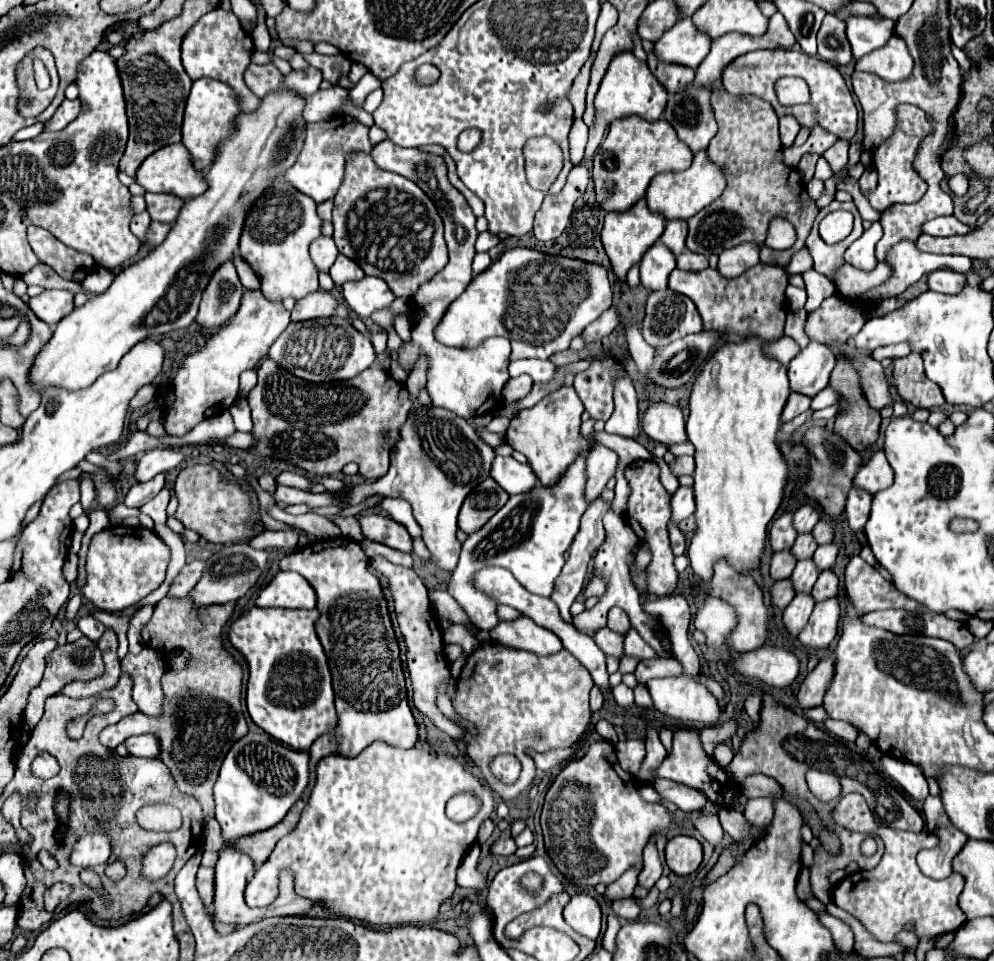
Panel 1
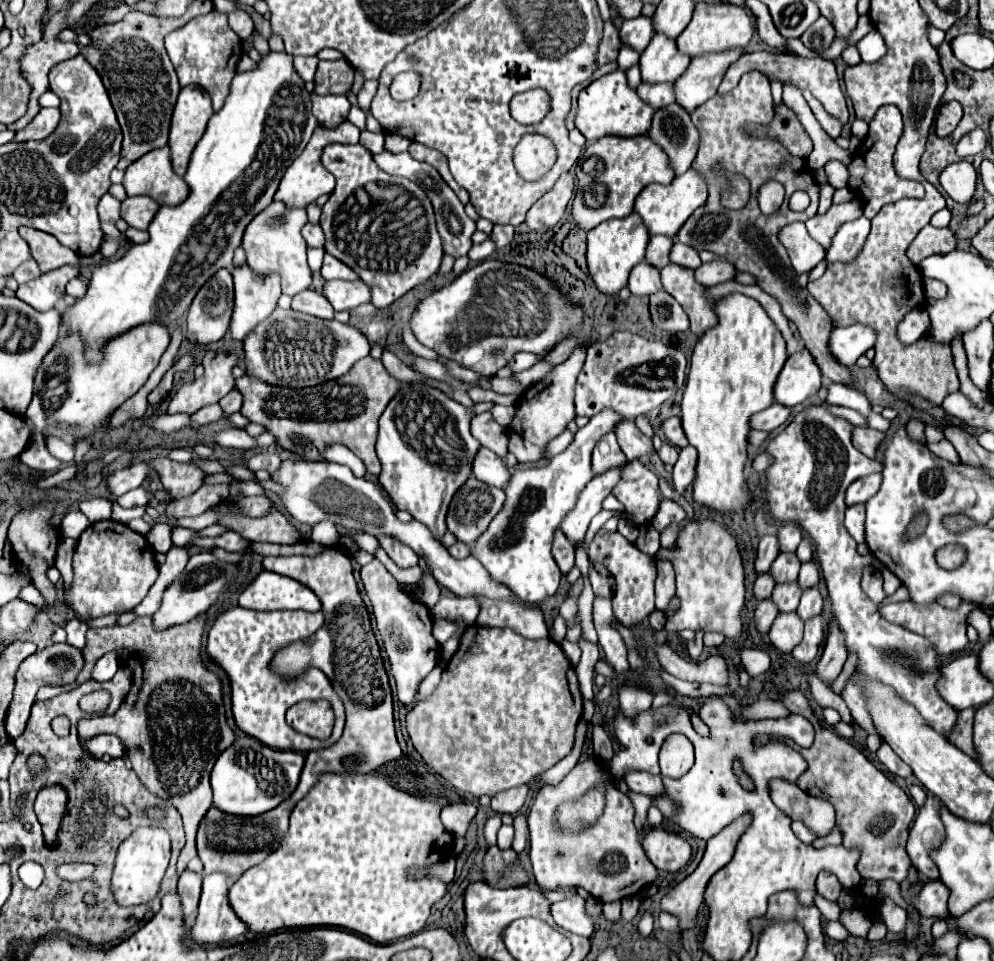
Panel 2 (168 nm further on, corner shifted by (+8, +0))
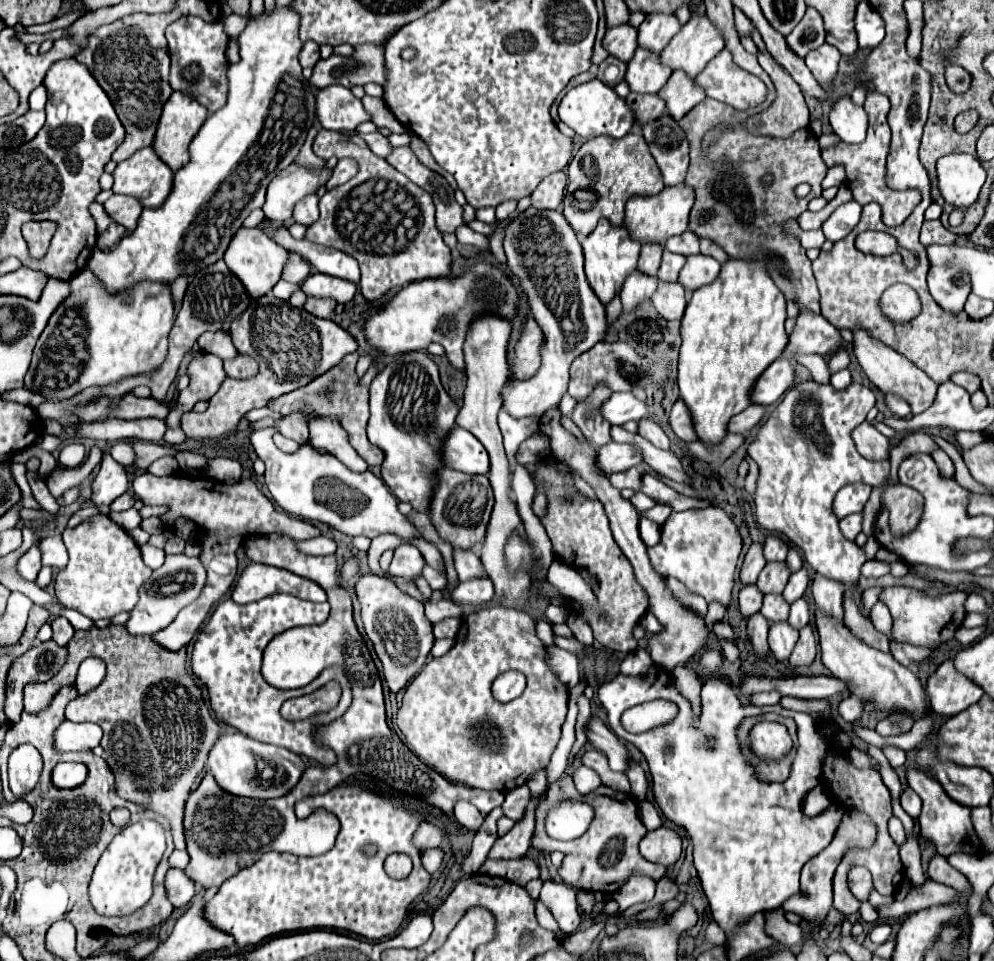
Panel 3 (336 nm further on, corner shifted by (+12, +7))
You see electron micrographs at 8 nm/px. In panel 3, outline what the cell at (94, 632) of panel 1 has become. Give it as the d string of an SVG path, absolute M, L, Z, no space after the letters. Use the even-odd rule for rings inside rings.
M56 617L50 625L54 629L54 637L52 639L58 645L68 645L70 639L72 639L72 635L74 635L74 627L70 625L70 621L66 617Z

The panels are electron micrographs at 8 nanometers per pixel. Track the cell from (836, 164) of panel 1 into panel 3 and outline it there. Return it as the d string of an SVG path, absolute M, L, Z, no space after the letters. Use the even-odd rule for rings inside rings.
M734 9L734 21L736 21L736 31L738 31L740 37L752 37L754 25L740 9Z

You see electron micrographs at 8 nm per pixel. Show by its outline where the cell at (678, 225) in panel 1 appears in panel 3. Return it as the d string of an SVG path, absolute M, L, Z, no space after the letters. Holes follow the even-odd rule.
M644 243L638 259L638 269L648 275L656 275L660 261L662 261L662 251L664 247L660 243Z

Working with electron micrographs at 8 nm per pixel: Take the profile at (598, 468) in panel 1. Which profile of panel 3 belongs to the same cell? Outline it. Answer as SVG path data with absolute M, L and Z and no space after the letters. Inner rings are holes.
M602 385L596 387L592 391L592 395L588 399L584 399L582 403L578 403L576 409L574 409L574 413L572 413L574 423L580 427L580 431L586 437L586 441L594 449L598 449L598 447L602 447L602 445L606 445L606 443L612 441L612 437L610 437L610 425L608 425L608 421L604 421L600 417L600 411L598 411L600 403L606 401L610 397L610 393L612 391L608 387L602 387Z

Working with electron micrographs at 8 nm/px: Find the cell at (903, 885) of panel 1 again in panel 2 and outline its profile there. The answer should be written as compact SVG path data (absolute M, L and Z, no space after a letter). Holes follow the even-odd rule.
M926 882L918 888L918 894L912 892L912 902L922 916L928 918L946 918L948 916L948 896L950 890L940 882Z

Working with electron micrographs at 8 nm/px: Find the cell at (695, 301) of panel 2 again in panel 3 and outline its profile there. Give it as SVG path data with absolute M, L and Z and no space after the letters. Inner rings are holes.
M664 251L664 255L662 255L662 265L660 265L660 269L658 269L658 277L660 277L662 281L678 281L678 273L680 273L680 269L684 267L684 263L686 263L686 257L684 257L684 255Z

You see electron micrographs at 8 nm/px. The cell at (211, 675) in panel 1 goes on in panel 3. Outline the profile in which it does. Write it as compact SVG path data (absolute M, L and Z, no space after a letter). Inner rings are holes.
M124 625L76 631L68 643L68 663L60 673L47 682L24 687L24 711L44 710L62 685L74 685L78 665L88 657L100 657L106 663L106 679L96 689L72 701L66 709L66 719L74 723L88 721L102 727L104 737L100 745L116 777L118 795L146 809L164 813L172 823L176 849L184 851L184 805L190 793L200 785L208 753L222 735L218 721L204 703L202 689L186 669L186 647L168 651L150 635L128 635Z

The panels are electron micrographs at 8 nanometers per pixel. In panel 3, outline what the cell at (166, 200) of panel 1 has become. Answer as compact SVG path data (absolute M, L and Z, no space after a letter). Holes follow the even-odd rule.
M112 195L104 203L104 209L116 223L124 225L128 231L132 231L138 225L138 217L142 213L140 201L130 195Z

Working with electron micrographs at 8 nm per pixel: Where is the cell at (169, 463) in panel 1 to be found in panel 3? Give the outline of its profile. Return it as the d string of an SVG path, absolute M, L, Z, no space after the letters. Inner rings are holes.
M104 453L100 471L92 483L92 501L96 505L110 505L118 495L128 491L126 467L116 463L110 453Z

